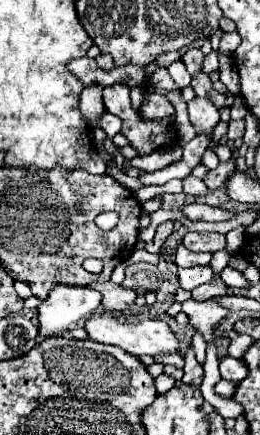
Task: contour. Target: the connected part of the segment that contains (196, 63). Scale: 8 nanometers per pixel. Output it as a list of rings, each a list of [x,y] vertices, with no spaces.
[[[192,47],[192,49],[188,49],[188,51],[182,55],[182,63],[186,65],[186,69],[188,69],[190,75],[198,75],[198,73],[202,73],[204,53],[202,53],[200,49]]]

